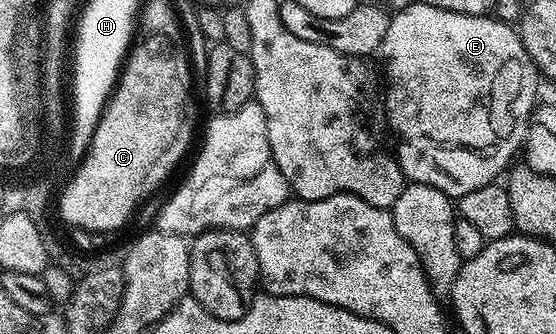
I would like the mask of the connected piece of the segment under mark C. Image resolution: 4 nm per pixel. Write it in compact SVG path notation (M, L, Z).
M156 31L145 39L137 38L133 42L122 64L118 82L103 115L100 116L100 124L92 134L92 141L74 174L63 184L60 215L69 223L69 228L113 233L112 231L118 230L132 214L133 218L141 204L155 192L152 190L167 177L168 170L172 167L168 154L184 127L184 106L188 103L188 86L192 83L192 77L194 78L194 75L190 70L189 56L176 48L176 43L170 36Z

